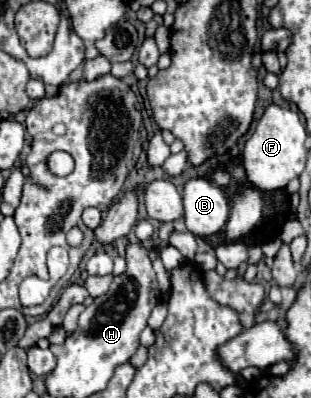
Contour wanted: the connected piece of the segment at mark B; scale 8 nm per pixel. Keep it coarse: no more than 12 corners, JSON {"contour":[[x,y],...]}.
{"contour":[[208,178],[184,184],[186,228],[210,236],[226,226],[230,202]]}

